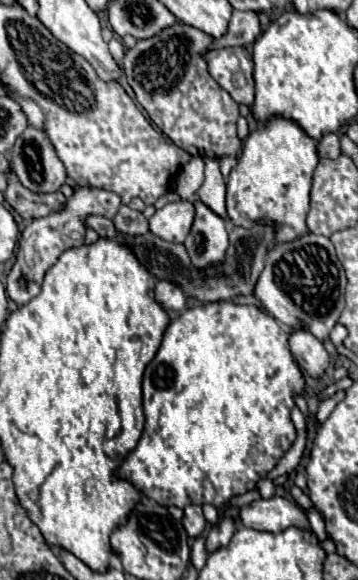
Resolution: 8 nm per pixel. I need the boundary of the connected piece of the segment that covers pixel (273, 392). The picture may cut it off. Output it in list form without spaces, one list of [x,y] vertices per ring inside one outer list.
[[[216,301],[216,303],[188,309],[178,319],[170,321],[156,357],[148,363],[148,367],[144,371],[142,391],[144,391],[146,427],[144,427],[144,433],[142,433],[138,445],[126,455],[124,463],[116,469],[116,477],[130,481],[142,495],[154,499],[156,503],[160,503],[164,507],[184,509],[186,505],[214,505],[216,509],[222,509],[232,497],[242,495],[248,489],[254,489],[256,481],[260,477],[266,477],[276,467],[278,459],[292,445],[292,441],[296,439],[296,429],[290,419],[290,409],[294,405],[292,391],[302,393],[302,389],[304,389],[304,377],[288,349],[288,333],[284,333],[282,327],[278,325],[278,321],[274,317],[270,317],[266,311],[260,311],[254,305],[236,305],[232,301]]]

